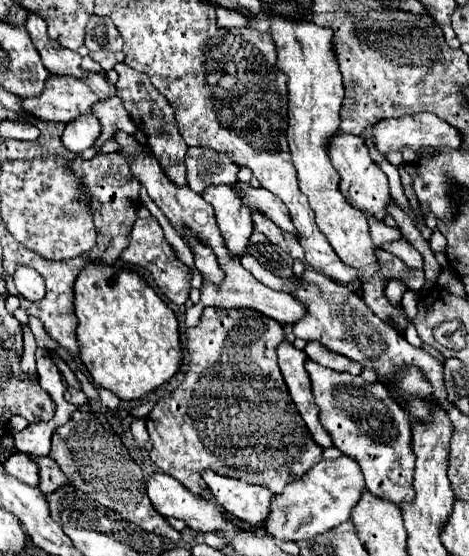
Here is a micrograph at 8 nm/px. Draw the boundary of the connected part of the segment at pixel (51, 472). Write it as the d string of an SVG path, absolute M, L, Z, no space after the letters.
M30 455L30 459L38 465L38 471L40 471L40 485L38 485L38 487L40 487L42 493L56 491L58 487L70 483L70 481L64 477L64 473L58 469L56 461L52 461L50 457L36 457L36 455Z

